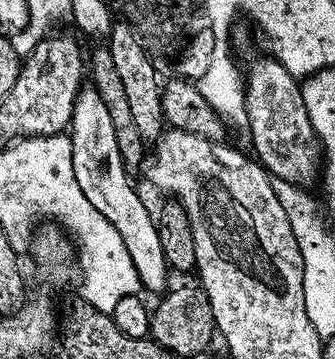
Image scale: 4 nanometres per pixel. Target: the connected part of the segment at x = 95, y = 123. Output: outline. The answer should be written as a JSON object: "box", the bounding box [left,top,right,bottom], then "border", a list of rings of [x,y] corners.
{"box":[67,85,167,292],"border":[[[92,85],[82,86],[77,92],[77,100],[73,109],[73,122],[67,132],[71,141],[71,165],[75,169],[75,181],[79,181],[79,189],[83,189],[83,197],[115,225],[116,232],[123,239],[127,253],[135,265],[135,273],[141,278],[142,288],[147,292],[166,290],[165,274],[167,268],[163,257],[163,245],[159,245],[157,224],[151,211],[145,208],[141,195],[133,191],[133,183],[125,170],[119,141],[115,141],[115,129],[111,125],[111,117],[103,105],[103,97]]]}

